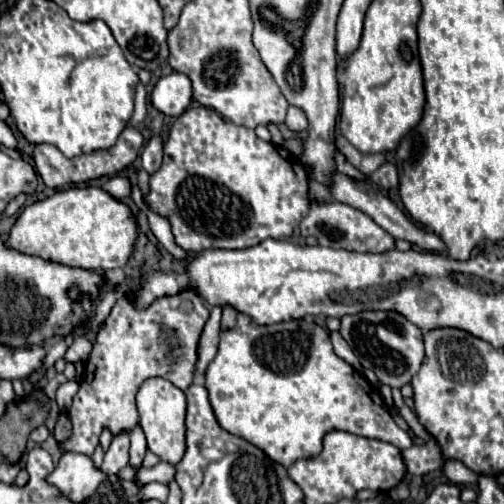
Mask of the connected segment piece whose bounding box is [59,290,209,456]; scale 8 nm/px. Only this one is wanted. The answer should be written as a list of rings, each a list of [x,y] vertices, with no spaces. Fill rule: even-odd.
[[[183,290],[175,296],[157,298],[143,310],[131,302],[131,292],[125,292],[99,328],[93,352],[87,360],[87,376],[83,378],[83,384],[69,410],[73,436],[59,448],[91,456],[103,426],[109,426],[113,434],[121,430],[129,432],[133,426],[137,426],[139,414],[135,396],[147,378],[163,376],[177,388],[187,390],[193,382],[197,342],[207,318],[209,308],[205,308],[205,302],[197,290]]]

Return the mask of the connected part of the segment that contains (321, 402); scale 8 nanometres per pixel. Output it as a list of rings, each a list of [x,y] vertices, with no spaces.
[[[237,314],[237,324],[231,328],[231,330],[221,330],[221,340],[219,340],[219,350],[217,350],[217,356],[213,358],[213,362],[209,364],[207,372],[205,372],[205,386],[209,386],[209,402],[213,406],[213,412],[217,416],[217,422],[231,434],[251,442],[253,446],[259,446],[271,460],[275,462],[281,462],[285,468],[291,466],[295,460],[299,458],[313,458],[321,452],[321,440],[327,432],[331,430],[345,430],[345,432],[351,432],[351,434],[357,434],[357,436],[365,436],[365,438],[377,438],[377,440],[383,440],[383,442],[389,442],[393,446],[397,446],[399,450],[405,450],[413,444],[411,436],[401,430],[395,420],[391,418],[387,406],[383,404],[377,388],[373,388],[363,376],[359,376],[359,372],[355,372],[343,358],[335,356],[333,352],[333,346],[331,346],[331,340],[329,340],[329,332],[321,326],[317,326],[313,322],[313,318],[303,318],[303,320],[297,320],[297,322],[279,322],[279,324],[269,324],[269,326],[253,326],[253,322],[249,322],[249,318],[245,318],[245,314]]]

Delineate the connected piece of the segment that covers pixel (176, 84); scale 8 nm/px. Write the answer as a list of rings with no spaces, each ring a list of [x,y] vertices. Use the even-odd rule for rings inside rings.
[[[171,72],[169,76],[159,78],[155,84],[151,92],[151,104],[167,116],[181,116],[191,104],[191,96],[193,90],[189,78],[185,74]]]

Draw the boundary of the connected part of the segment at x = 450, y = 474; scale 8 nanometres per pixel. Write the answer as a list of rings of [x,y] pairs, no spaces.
[[[449,460],[443,468],[445,476],[453,482],[453,484],[461,484],[461,486],[471,486],[477,482],[475,478],[475,472],[469,470],[463,462],[457,462],[457,460]]]

